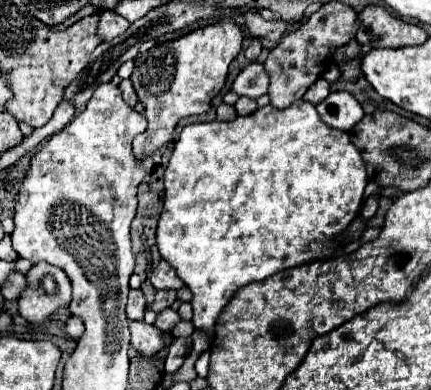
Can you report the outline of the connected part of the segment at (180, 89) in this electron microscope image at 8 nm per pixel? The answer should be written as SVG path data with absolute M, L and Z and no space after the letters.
M226 18L188 32L178 40L154 44L148 52L138 54L130 80L140 102L146 106L144 116L148 120L148 128L144 134L134 138L136 158L144 158L146 154L162 148L172 138L172 130L182 118L204 114L210 108L210 100L226 84L228 66L238 56L242 40L244 30L234 20Z

